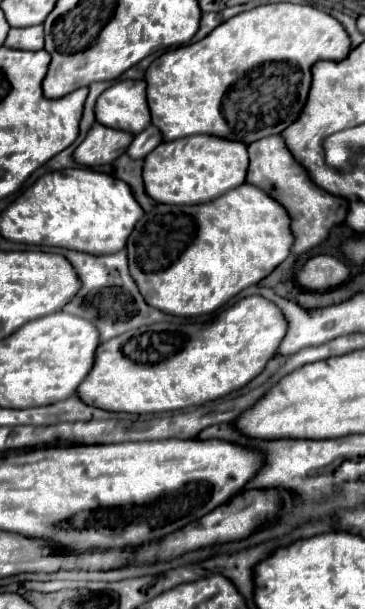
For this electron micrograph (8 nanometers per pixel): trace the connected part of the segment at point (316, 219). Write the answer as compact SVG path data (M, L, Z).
M280 134L248 144L248 154L250 154L250 168L248 168L246 182L266 190L272 198L284 204L292 216L292 232L296 236L296 242L292 248L294 254L304 254L306 250L318 246L328 238L328 232L332 226L344 222L348 212L348 202L344 198L338 198L318 188L310 180L310 174L304 170L304 166L290 154Z

